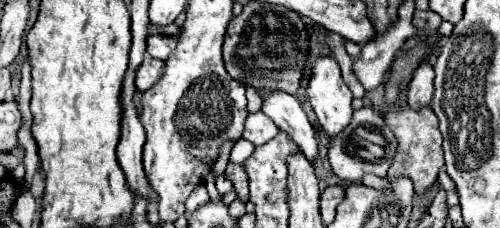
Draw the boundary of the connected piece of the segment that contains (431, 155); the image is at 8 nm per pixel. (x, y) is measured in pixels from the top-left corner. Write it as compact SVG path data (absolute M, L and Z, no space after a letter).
M408 104L390 106L388 112L382 114L386 126L394 132L398 140L396 156L392 158L388 178L396 178L398 174L410 176L416 188L416 194L424 194L438 178L438 170L444 166L444 152L442 152L442 134L438 130L438 118L430 106L422 106L420 110L410 108Z

